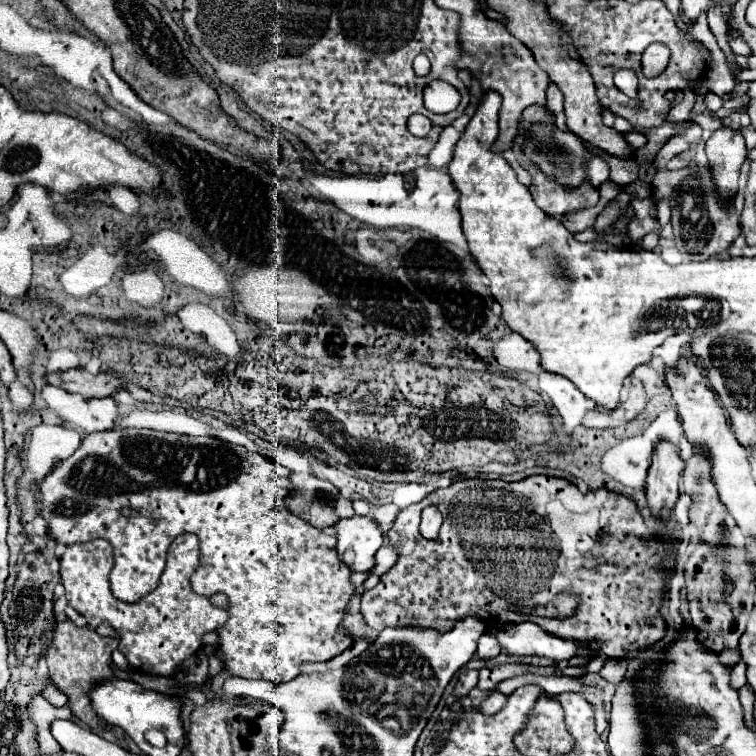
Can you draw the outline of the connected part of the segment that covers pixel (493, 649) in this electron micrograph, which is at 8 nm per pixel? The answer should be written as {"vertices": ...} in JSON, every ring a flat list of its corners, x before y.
{"vertices":[[484,634,478,642,478,658,480,660,490,660,490,658,496,658,500,654,500,646,498,642,494,642,494,638,490,638,488,634]]}

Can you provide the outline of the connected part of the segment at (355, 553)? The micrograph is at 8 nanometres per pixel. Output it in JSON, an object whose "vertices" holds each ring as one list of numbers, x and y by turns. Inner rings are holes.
{"vertices":[[350,516,334,524,338,540,338,558,352,572,368,572,374,566,374,554,384,544,384,534,370,516]]}

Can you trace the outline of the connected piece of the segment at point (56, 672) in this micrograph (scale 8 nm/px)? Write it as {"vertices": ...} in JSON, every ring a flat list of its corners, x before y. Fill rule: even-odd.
{"vertices":[[64,620,50,624,50,628,42,634,42,644,44,644,46,664,50,670,50,682,68,696,68,706,74,712,74,716,80,718,82,722,88,722,92,728,104,726,104,722,98,720,98,716,90,708,88,690,90,684,114,676,110,670,110,662,112,662,110,656,112,650,118,648,118,640,100,636,98,632,92,632,88,628,78,628,74,622]]}

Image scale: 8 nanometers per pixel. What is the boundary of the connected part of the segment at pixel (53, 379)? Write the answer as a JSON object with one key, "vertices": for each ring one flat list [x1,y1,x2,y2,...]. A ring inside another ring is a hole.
{"vertices":[[72,368,64,372,46,372,44,380,52,386,60,386,66,392,80,394,84,398,104,398,112,396,118,388,122,388,120,380,112,374,90,374,84,368]]}

